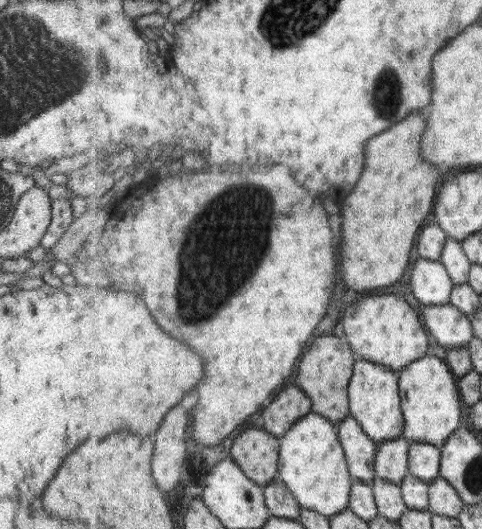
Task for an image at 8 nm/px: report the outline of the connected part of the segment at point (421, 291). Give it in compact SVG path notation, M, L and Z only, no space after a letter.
M420 257L412 274L414 294L426 306L449 304L453 300L455 279L443 261Z

